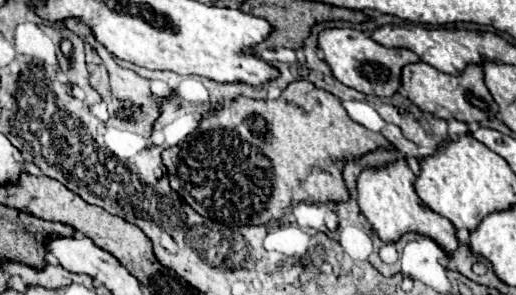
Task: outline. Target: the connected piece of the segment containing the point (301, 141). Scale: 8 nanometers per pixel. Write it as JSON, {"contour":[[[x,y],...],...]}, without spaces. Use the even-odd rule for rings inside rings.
{"contour":[[[305,80],[291,82],[277,100],[237,98],[231,106],[219,106],[219,112],[209,114],[193,136],[195,140],[187,140],[161,154],[169,170],[171,188],[201,216],[229,228],[281,220],[291,204],[297,202],[347,202],[349,190],[343,180],[343,164],[377,148],[393,150],[393,144],[383,134],[375,134],[353,122],[337,96]]]}

